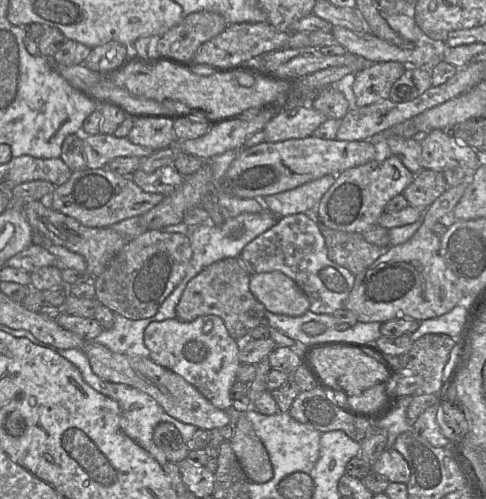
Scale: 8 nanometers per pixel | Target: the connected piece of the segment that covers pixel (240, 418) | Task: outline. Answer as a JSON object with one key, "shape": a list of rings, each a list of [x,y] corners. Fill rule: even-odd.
{"shape":[[[244,413],[235,415],[234,434],[229,441],[251,482],[266,483],[272,479],[274,471],[268,452]]]}

